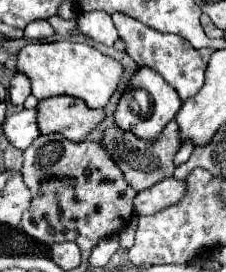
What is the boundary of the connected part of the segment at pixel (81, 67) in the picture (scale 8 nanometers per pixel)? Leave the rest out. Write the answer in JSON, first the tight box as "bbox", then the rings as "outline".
{"bbox":[18,40,124,108],"outline":[[[70,40],[34,42],[24,46],[18,54],[18,70],[32,80],[32,94],[38,100],[66,94],[84,100],[90,108],[104,108],[124,74],[124,68],[118,60],[98,52],[94,46]]]}

